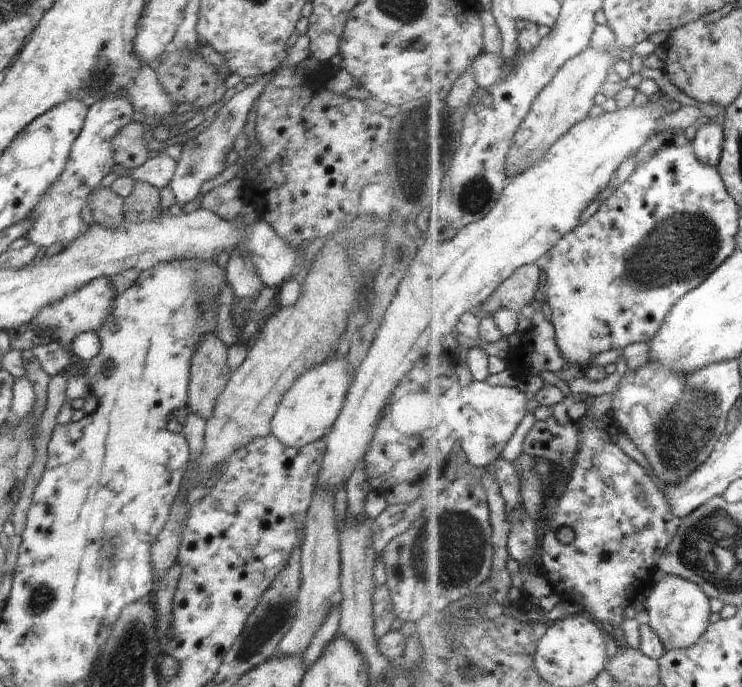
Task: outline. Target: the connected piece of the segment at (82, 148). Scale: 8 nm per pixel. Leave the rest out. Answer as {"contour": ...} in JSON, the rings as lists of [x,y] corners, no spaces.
{"contour":[[[104,98],[97,100],[90,106],[80,135],[71,148],[66,168],[58,176],[56,182],[50,184],[50,190],[42,194],[34,210],[30,210],[27,218],[30,218],[32,226],[26,230],[25,238],[36,247],[48,250],[52,245],[59,243],[64,250],[74,238],[86,232],[90,224],[86,224],[81,218],[81,211],[87,205],[87,198],[102,180],[112,172],[116,165],[112,140],[122,132],[133,120],[135,114],[128,98]]]}

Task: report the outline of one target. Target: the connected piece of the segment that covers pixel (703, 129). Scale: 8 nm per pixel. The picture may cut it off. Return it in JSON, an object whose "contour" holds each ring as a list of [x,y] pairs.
{"contour":[[[712,119],[699,128],[694,140],[694,148],[702,162],[719,167],[726,142],[725,124],[719,119]]]}

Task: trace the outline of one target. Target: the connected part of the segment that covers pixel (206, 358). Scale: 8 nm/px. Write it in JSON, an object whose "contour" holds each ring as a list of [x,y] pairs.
{"contour":[[[215,332],[204,334],[190,362],[190,383],[187,407],[204,418],[212,417],[216,400],[231,378],[227,364],[228,347]]]}

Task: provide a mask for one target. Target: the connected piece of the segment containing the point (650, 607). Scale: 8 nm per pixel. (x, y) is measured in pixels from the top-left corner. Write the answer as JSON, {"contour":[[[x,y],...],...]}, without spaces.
{"contour":[[[665,574],[658,582],[649,587],[651,595],[646,600],[646,612],[652,628],[660,634],[667,650],[682,648],[688,650],[702,640],[706,630],[712,624],[712,604],[710,594],[692,580]]]}

